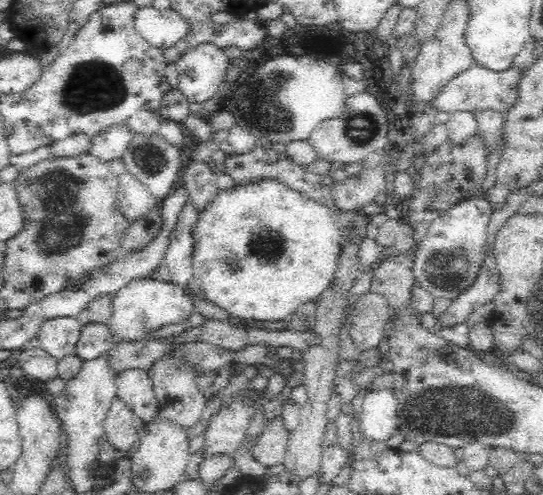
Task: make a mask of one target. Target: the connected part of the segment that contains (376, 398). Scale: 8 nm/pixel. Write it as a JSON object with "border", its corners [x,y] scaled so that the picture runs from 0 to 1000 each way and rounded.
{"border":[[[694,784],[669,804],[661,824],[663,869],[683,895],[709,893],[733,869],[735,810],[726,784]]]}

